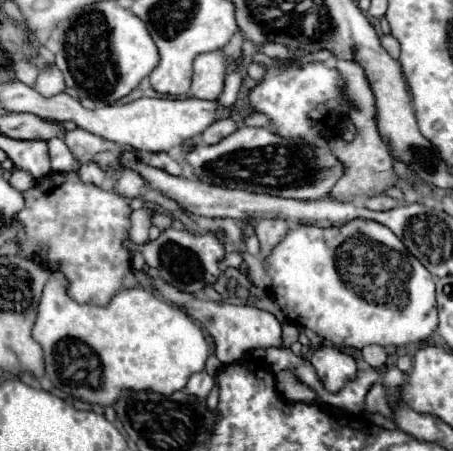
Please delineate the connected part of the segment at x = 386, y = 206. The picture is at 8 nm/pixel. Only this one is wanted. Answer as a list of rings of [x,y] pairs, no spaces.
[[[379,194],[379,196],[369,198],[369,200],[365,202],[365,206],[367,206],[369,210],[391,210],[391,208],[397,208],[399,202],[393,200],[393,198],[389,198],[389,196],[385,196],[385,194]]]

